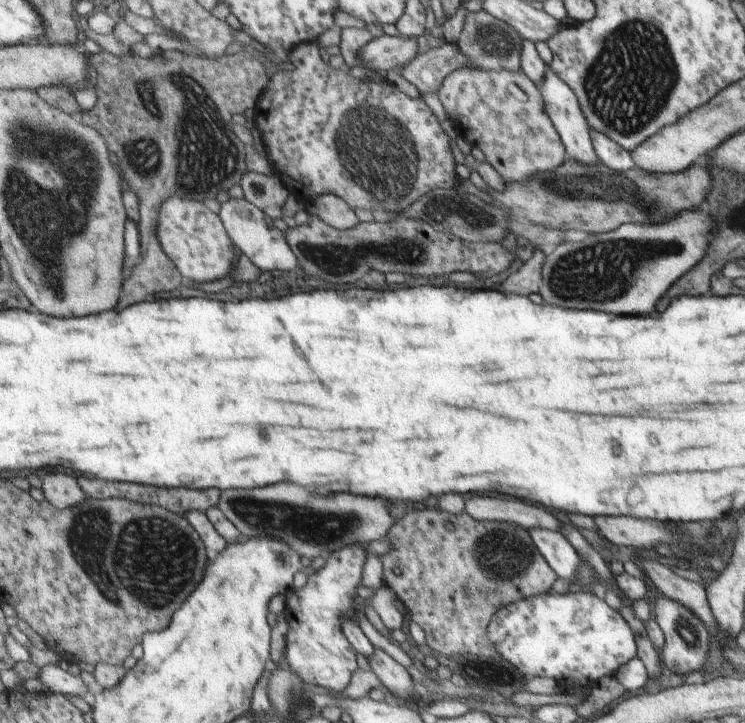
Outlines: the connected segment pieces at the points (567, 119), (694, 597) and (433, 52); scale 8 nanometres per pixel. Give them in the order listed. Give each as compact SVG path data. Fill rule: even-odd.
M547 65L542 82L538 87L543 95L543 100L546 102L546 111L550 114L551 120L559 131L559 136L566 145L568 157L589 165L600 163L594 142L591 140L592 128L588 124L581 104L569 84L553 71L551 65Z
M656 561L637 562L645 576L666 596L688 610L691 610L705 624L710 639L716 639L719 634L719 624L712 614L707 592L699 583L692 582L674 573L667 565Z
M446 43L416 55L401 68L401 73L421 93L436 93L451 72L470 66L469 56L464 55L458 44Z

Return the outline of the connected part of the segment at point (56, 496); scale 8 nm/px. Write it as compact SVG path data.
M50 472L44 478L44 492L59 509L74 507L86 500L86 492L78 478L68 472Z

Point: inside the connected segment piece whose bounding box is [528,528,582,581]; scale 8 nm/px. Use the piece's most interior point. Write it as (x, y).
(562, 556)

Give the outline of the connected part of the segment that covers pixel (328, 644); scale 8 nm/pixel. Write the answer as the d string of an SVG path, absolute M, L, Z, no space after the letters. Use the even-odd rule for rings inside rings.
M351 545L333 552L328 555L327 563L319 569L318 574L308 576L304 587L292 590L285 598L285 604L295 618L289 624L285 658L290 670L305 684L340 692L350 682L356 668L356 658L352 656L352 644L346 640L342 622L344 617L355 620L354 590L362 580L364 562L364 545Z

